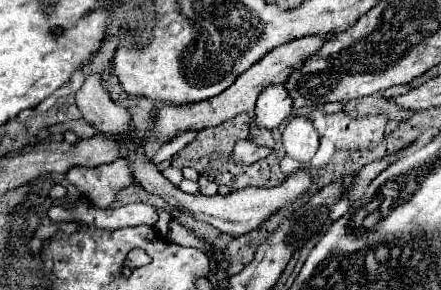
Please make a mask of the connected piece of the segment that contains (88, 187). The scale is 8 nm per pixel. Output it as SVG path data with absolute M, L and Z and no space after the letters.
M126 159L112 161L94 169L74 167L66 173L68 181L80 191L82 197L90 199L96 207L106 209L116 193L135 182L131 167Z

